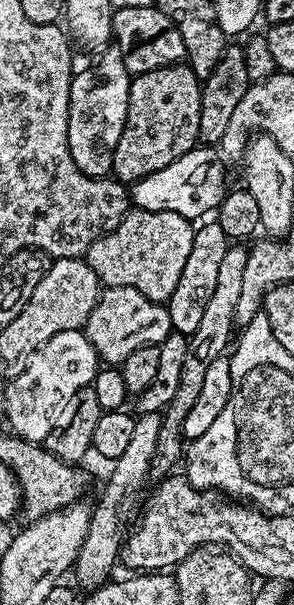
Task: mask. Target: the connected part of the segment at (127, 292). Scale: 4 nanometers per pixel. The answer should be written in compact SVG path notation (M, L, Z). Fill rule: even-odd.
M126 286L105 287L94 310L90 310L82 331L105 365L119 366L134 354L134 350L160 345L172 333L172 323L167 307L146 298L146 294L138 294L138 290Z

